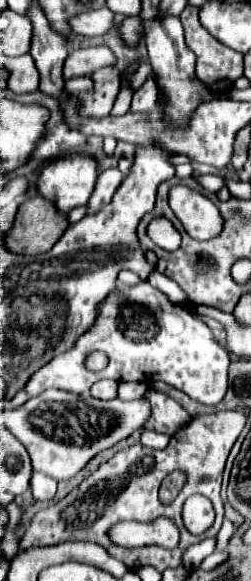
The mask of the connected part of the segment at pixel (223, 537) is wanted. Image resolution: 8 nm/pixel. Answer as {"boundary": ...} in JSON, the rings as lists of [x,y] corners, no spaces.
{"boundary":[[[224,519],[224,525],[218,531],[218,535],[216,535],[216,549],[224,549],[232,535],[234,535],[234,527],[232,527],[232,523],[228,519]]]}

